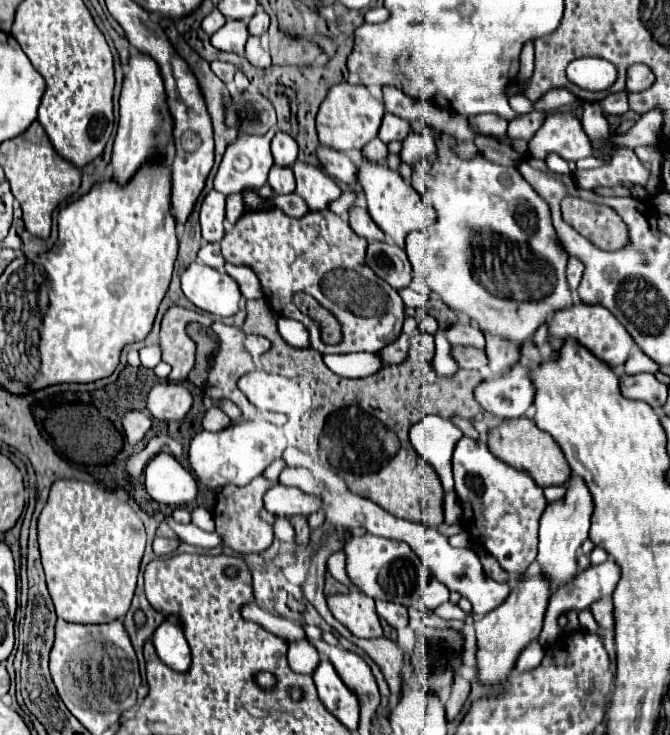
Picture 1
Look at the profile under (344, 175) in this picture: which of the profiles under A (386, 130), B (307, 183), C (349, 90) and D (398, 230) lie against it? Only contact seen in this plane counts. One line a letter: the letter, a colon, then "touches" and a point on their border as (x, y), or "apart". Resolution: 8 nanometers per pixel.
A: apart
B: touches (329, 175)
C: touches (333, 147)
D: touches (356, 169)

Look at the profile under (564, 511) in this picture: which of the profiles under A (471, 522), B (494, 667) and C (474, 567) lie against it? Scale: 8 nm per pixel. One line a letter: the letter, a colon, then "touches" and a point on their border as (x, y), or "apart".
A: touches (538, 533)
B: touches (545, 580)
C: apart

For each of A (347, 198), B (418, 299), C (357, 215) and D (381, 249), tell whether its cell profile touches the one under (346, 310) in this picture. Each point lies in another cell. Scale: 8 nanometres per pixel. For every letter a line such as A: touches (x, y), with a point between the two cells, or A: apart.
A: touches (337, 214)
B: touches (400, 296)
C: touches (356, 232)
D: touches (375, 272)

